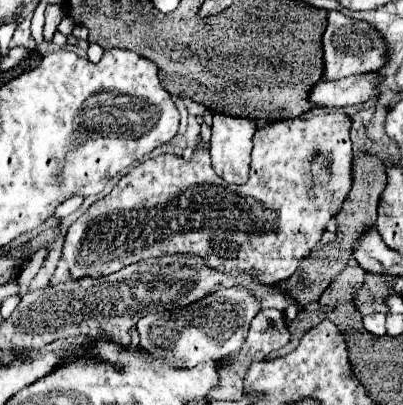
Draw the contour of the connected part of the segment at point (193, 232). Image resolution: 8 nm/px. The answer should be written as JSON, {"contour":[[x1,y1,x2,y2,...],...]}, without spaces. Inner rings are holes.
{"contour":[[326,110,320,112,316,116,312,116,310,120,278,120,272,122,268,126,262,126,256,130,254,134,254,148,252,148,252,162,250,162,250,178,246,184,236,186,236,184,228,184,224,182,212,168,210,168,210,150,206,146,202,146,202,140,198,138,198,144,194,148,194,154,190,160,184,160,182,156,174,156,174,154,162,154,156,156,152,160,144,160,138,166,134,166,126,176,120,178,120,182,114,186,114,190,100,198,98,202,94,202,70,228,64,240,64,248,62,248,62,258,58,262,56,272,52,274,50,282,58,284,58,282,66,282,66,280,74,280,74,278,82,278,82,276,108,276,124,266,128,266,130,262,138,262,138,260,146,260,152,256,162,256,162,254,174,254,174,252,194,252,202,258,206,258,206,264,216,268,216,270,226,270,228,274,236,274,240,270,246,272,254,272,262,276,262,282,270,284,270,282,282,282,286,278,290,278,298,266,300,260,306,258,306,254,310,254,310,250,320,242,326,224,336,216,336,212,342,208,344,200,348,198,348,192,352,188,352,142,350,142,350,128,352,128,352,120,338,112,338,110]]}

